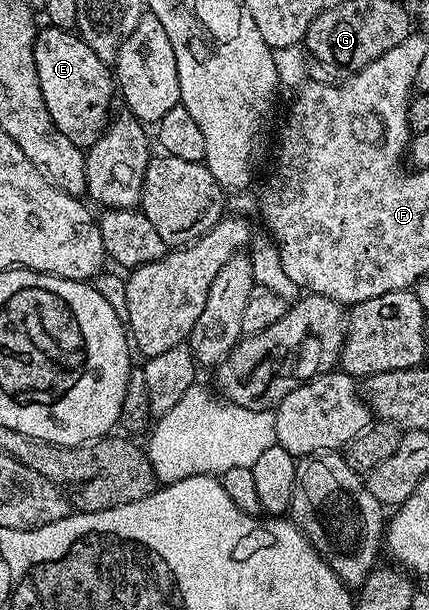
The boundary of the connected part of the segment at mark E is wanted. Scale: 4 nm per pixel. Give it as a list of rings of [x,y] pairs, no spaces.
[[[51,24],[45,27],[36,32],[34,68],[38,68],[38,84],[42,88],[42,100],[46,100],[46,112],[50,112],[54,128],[70,144],[81,148],[93,146],[104,135],[113,113],[112,94],[114,98],[118,90],[113,71],[109,63],[98,60],[94,48],[87,46],[79,34]]]

